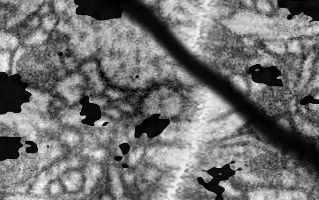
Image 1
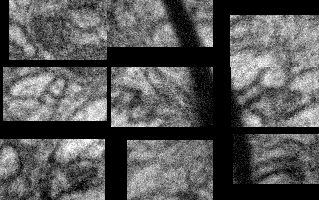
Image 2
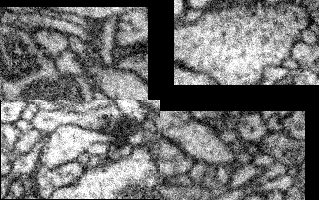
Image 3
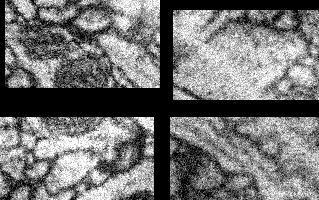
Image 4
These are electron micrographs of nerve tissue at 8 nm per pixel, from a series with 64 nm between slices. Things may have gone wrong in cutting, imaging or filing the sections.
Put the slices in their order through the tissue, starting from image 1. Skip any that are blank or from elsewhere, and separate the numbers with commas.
1, 2, 3, 4

